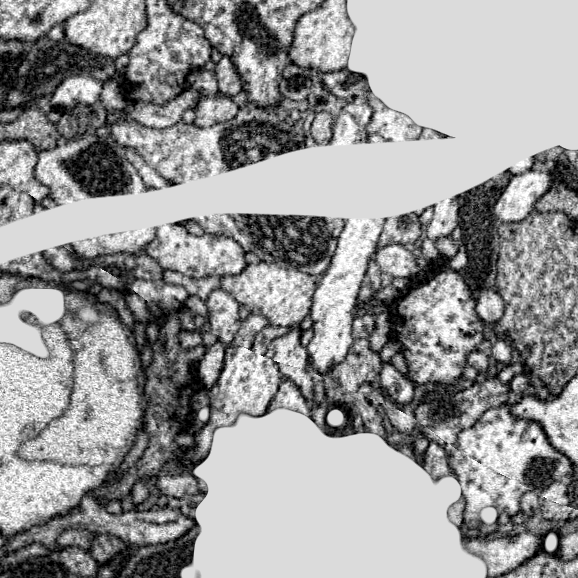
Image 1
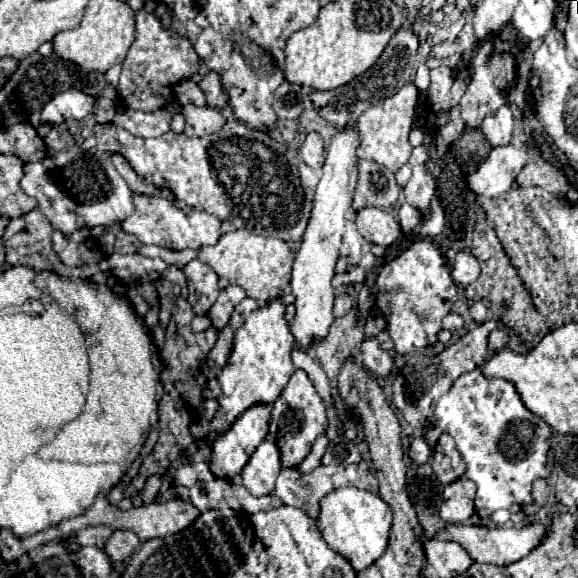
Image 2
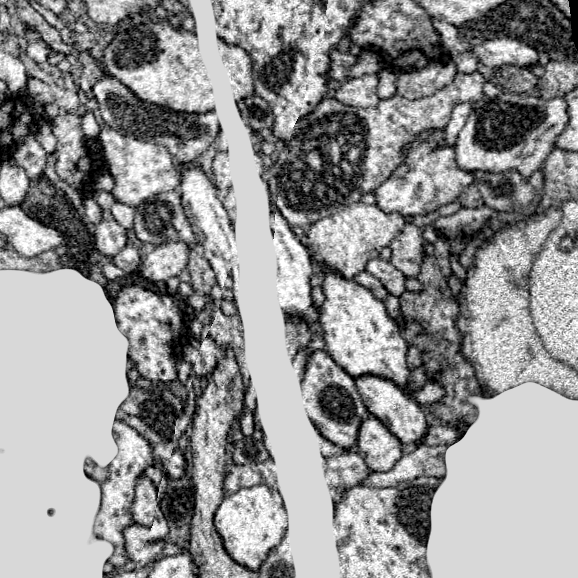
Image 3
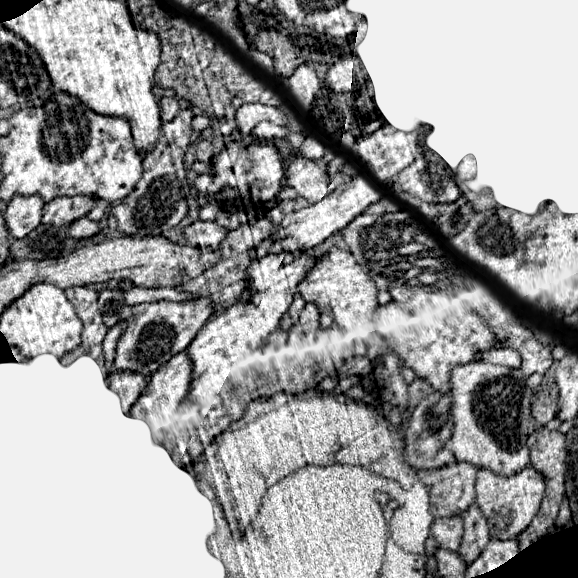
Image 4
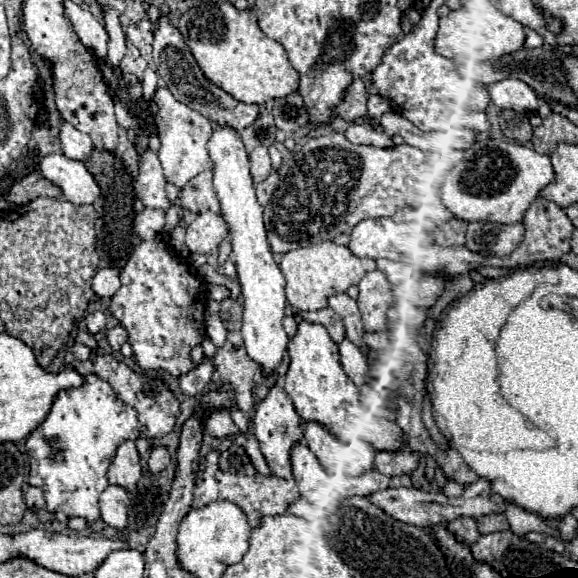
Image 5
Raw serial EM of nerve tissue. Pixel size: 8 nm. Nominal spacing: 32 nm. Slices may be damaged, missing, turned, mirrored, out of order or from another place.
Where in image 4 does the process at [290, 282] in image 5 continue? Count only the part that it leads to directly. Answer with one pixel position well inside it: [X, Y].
[335, 283]

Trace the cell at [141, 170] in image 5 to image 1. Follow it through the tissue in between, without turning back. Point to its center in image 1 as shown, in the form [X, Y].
[446, 215]

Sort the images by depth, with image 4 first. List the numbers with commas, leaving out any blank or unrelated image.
4, 3, 2, 1, 5

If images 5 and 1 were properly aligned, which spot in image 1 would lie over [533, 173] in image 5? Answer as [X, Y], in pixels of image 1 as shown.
[58, 171]

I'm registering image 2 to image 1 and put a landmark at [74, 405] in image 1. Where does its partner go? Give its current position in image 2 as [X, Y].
[88, 404]

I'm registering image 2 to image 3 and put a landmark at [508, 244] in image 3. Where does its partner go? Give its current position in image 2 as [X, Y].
[96, 296]

